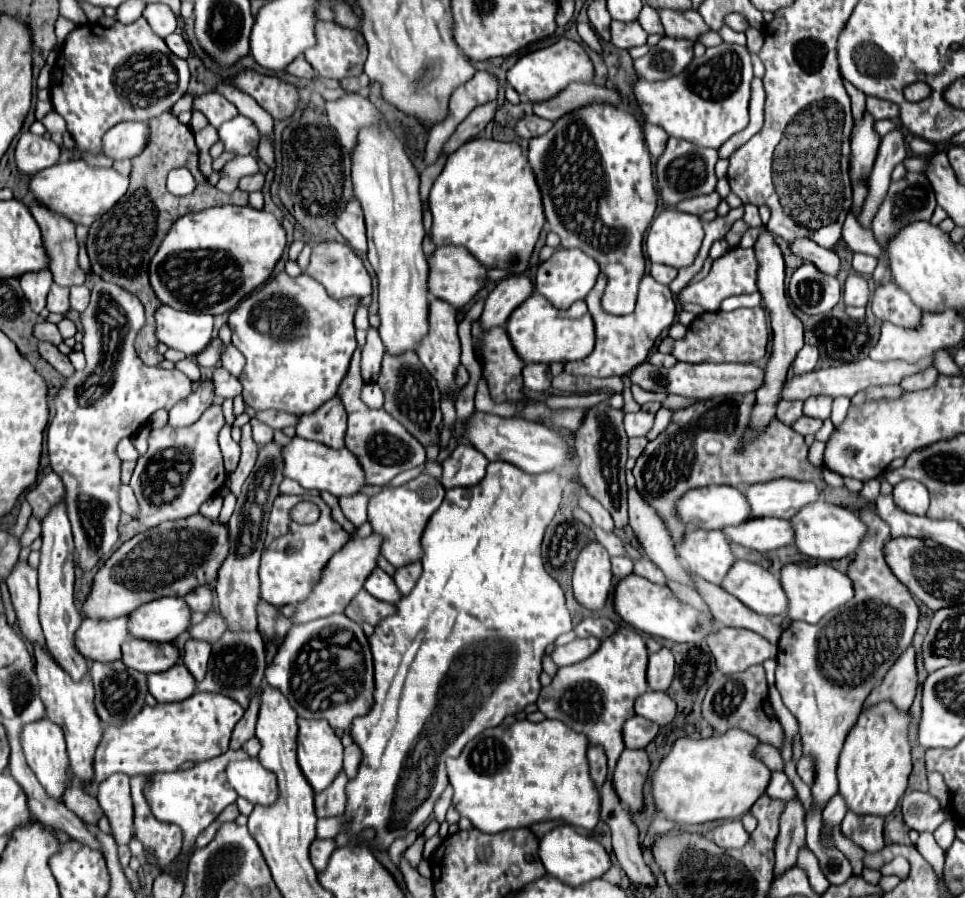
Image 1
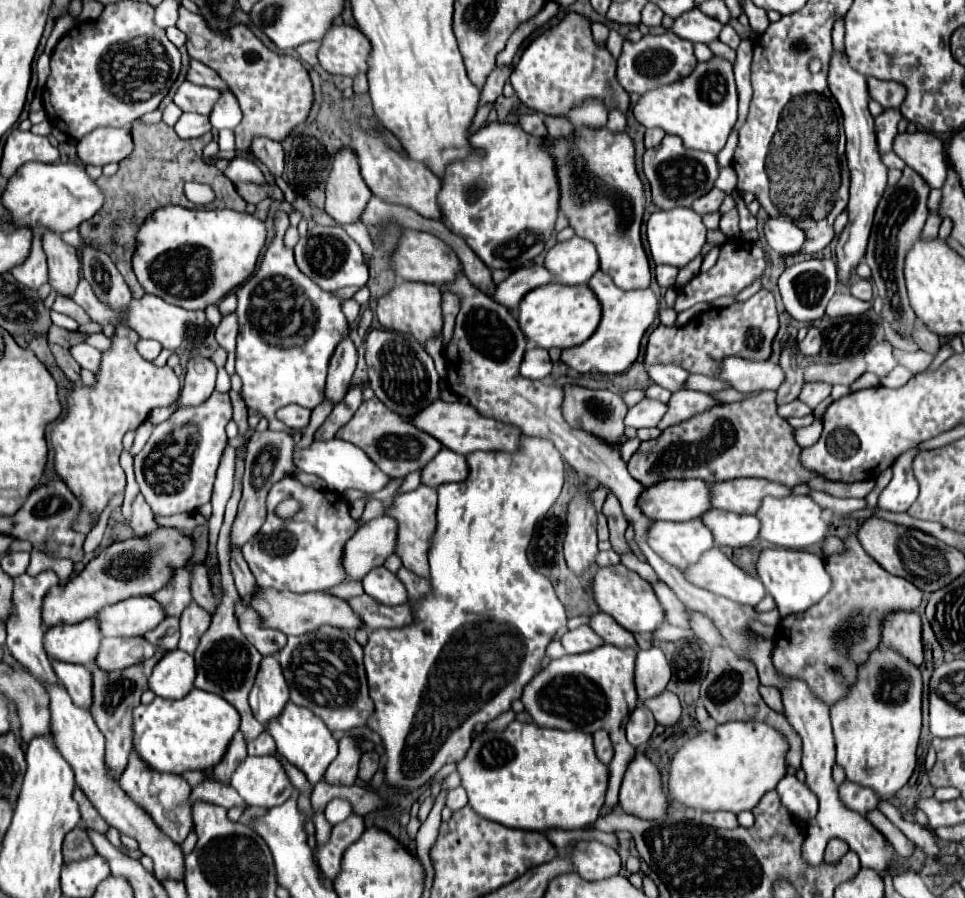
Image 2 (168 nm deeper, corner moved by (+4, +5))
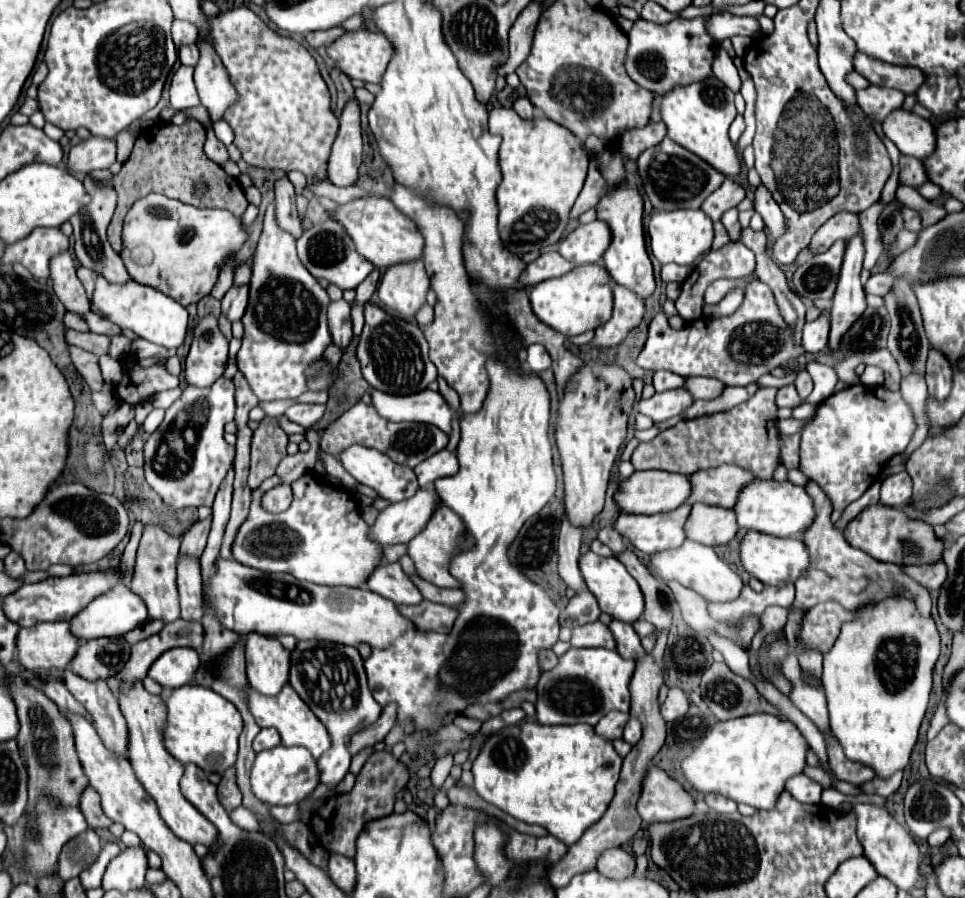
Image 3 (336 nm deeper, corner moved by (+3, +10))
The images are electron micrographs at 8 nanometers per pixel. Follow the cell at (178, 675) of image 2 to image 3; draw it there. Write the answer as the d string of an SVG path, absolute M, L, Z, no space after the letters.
M178 647L162 653L158 661L150 667L150 677L162 687L176 689L186 683L192 683L200 667L200 655L190 647Z

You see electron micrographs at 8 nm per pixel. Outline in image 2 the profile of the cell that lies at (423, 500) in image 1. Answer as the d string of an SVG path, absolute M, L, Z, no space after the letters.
M419 486L413 492L405 492L393 498L393 506L387 510L389 516L393 516L399 522L399 532L397 532L397 548L395 554L403 560L403 566L411 572L415 572L421 578L429 578L429 542L433 538L433 530L437 528L437 490L429 486Z

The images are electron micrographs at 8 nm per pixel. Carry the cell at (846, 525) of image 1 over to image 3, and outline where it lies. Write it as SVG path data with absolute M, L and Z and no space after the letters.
M754 481L742 491L738 505L734 507L738 515L738 525L758 533L768 533L774 537L802 537L804 531L814 523L816 511L812 509L812 499L804 487L790 481Z

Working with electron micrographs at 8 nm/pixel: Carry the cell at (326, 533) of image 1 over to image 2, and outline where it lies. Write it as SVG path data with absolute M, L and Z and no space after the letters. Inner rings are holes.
M293 476L273 484L267 494L267 518L253 536L253 542L243 546L243 558L249 564L259 586L291 592L317 592L331 590L345 580L345 568L341 566L341 554L345 542L359 528L357 520L349 514L349 502L343 494L331 490L315 490L303 486ZM283 500L297 500L299 512L293 518L279 518L275 508Z

